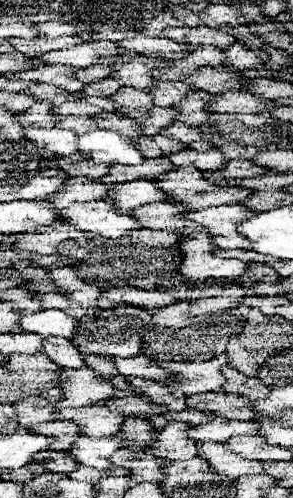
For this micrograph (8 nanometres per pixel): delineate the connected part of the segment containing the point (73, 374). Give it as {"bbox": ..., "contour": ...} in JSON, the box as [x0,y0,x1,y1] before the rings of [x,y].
{"bbox":[60,366,116,408],"contour":[[[84,366],[78,370],[64,370],[60,374],[60,408],[70,406],[92,406],[98,402],[116,400],[116,388],[106,376],[96,374],[92,368]]]}

